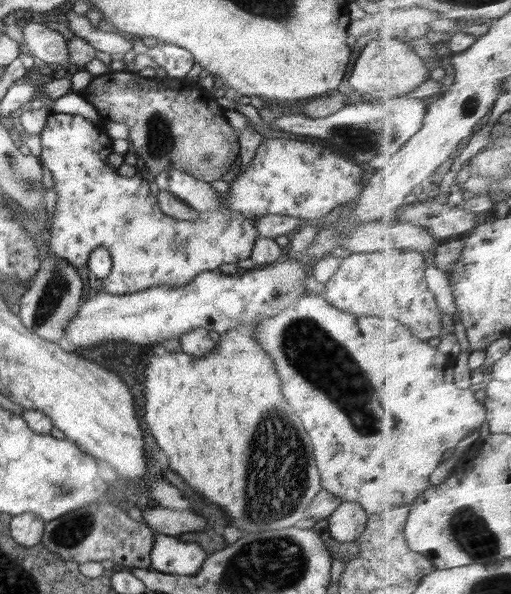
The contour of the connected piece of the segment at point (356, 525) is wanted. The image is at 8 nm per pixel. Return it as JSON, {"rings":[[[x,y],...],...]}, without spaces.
{"rings":[[[345,502],[327,515],[329,532],[337,542],[351,542],[365,530],[368,514],[358,502]]]}

